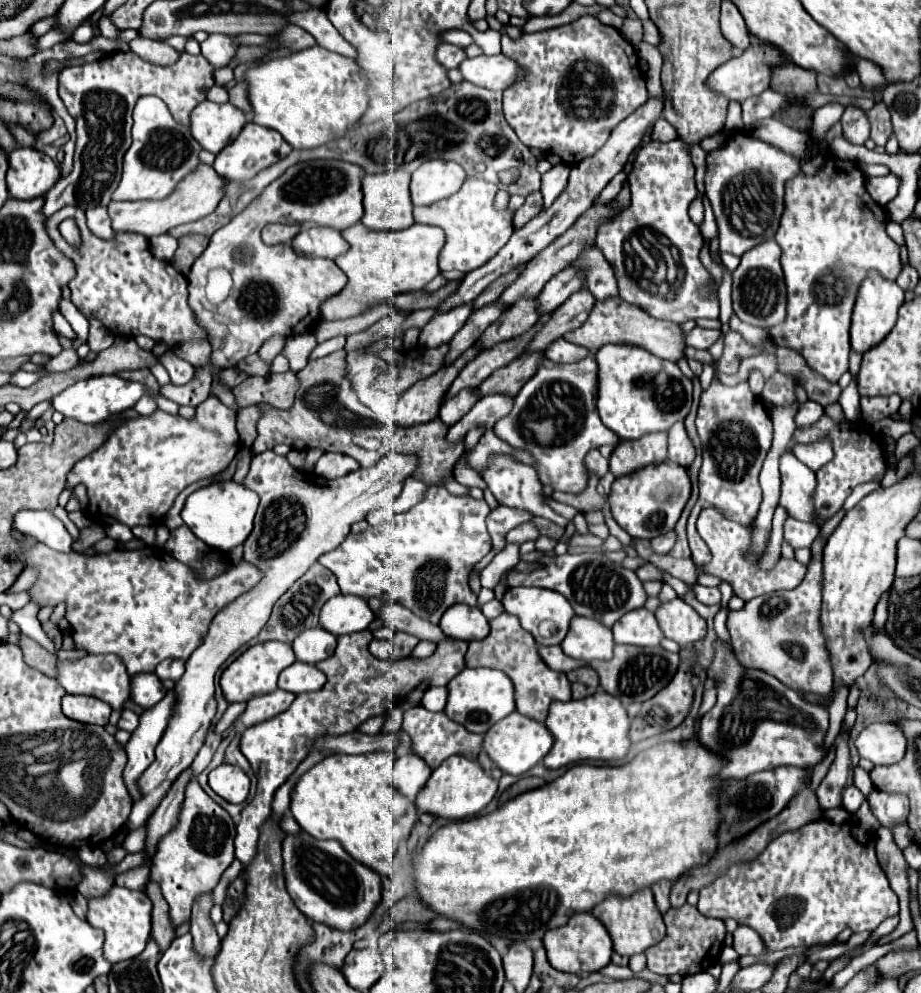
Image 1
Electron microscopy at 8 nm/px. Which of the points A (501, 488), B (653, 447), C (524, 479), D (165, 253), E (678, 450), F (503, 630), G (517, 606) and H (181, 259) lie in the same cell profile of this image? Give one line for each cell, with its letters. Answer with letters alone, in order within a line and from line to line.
A C
B
D
E
F
G
H

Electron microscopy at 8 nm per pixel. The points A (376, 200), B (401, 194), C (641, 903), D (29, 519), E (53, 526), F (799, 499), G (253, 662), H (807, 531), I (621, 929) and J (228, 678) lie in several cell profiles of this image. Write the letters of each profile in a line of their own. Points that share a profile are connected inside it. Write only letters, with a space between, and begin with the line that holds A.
A B
C I
D E
F
G J
H

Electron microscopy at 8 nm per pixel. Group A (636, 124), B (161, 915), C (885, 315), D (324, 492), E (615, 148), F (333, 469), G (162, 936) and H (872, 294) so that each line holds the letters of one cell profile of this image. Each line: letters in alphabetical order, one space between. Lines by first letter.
A E
B G
C H
D
F

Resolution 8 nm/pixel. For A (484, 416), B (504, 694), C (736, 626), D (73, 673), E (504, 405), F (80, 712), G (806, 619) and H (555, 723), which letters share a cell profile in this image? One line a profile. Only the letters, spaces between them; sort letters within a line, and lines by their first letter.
A E
B
C G
D
F
H

